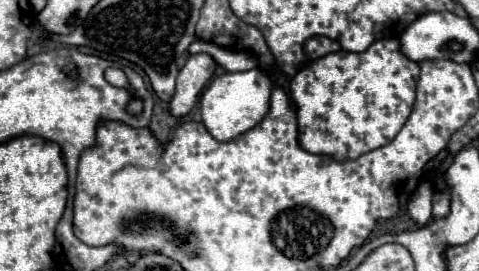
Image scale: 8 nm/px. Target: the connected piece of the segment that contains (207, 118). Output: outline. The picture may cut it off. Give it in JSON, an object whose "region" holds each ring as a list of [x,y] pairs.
{"region":[[[248,69],[238,73],[224,73],[210,81],[200,99],[200,113],[206,129],[218,141],[230,141],[240,133],[256,127],[270,109],[272,83],[262,69]]]}

